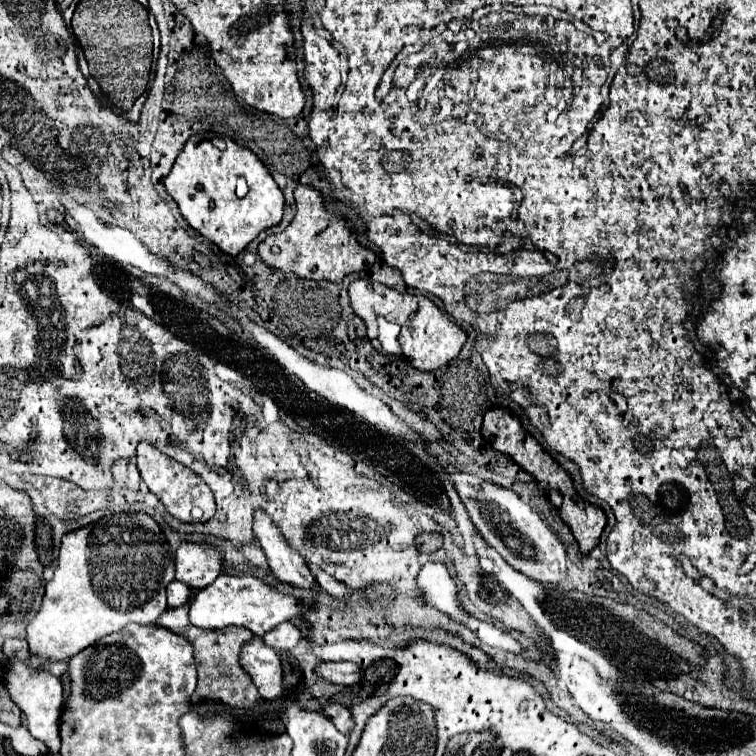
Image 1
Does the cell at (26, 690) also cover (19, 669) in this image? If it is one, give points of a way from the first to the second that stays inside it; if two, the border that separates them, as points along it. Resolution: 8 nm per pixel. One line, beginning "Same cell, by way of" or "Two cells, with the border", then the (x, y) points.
Same cell, by way of (23, 680)

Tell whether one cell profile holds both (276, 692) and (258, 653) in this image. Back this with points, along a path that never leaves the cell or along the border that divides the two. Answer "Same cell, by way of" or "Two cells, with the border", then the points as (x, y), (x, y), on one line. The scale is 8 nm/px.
Same cell, by way of (275, 661)

